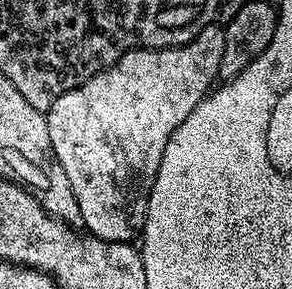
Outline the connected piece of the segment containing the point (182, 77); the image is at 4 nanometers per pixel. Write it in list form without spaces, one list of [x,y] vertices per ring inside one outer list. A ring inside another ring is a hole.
[[[215,24],[204,27],[193,40],[182,46],[167,46],[164,50],[129,50],[106,70],[61,94],[52,108],[45,111],[52,152],[56,152],[60,168],[64,168],[72,183],[72,192],[76,192],[82,226],[94,237],[105,242],[133,243],[141,235],[148,212],[148,196],[156,184],[164,148],[168,148],[172,132],[188,120],[188,112],[192,112],[215,85],[220,56],[224,56],[225,35],[225,29]]]

